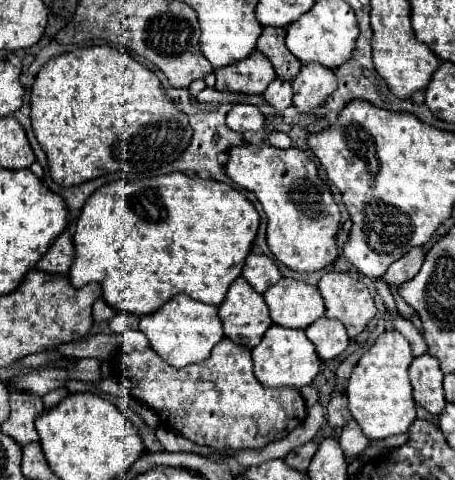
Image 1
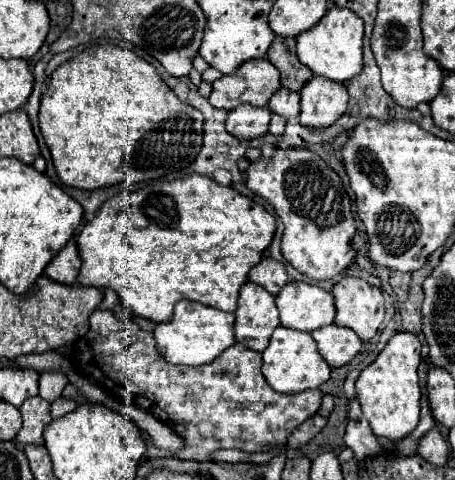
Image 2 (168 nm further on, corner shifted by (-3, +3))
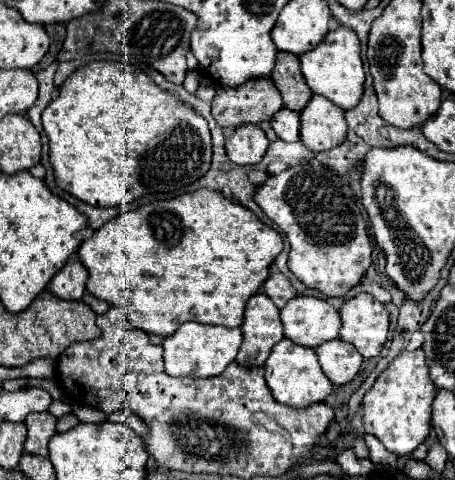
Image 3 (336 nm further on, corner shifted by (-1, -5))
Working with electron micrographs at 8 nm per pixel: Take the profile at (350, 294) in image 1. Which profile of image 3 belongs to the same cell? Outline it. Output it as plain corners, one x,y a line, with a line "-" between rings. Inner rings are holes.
361,292
343,302
339,314
343,322
339,338
353,344
363,358
379,356
389,330
389,314
385,306
371,294

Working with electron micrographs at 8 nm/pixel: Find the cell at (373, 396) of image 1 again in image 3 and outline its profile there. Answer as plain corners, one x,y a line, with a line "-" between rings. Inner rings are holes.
403,350
375,380
363,396
363,426
367,434
377,436
389,452
399,456
411,454
429,434
431,402
437,388
429,378
423,350

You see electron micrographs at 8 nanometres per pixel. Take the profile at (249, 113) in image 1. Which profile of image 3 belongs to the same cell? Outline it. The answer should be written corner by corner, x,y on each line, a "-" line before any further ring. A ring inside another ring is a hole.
245,124
235,128
235,132
225,140
227,156
235,164
257,164
267,152
269,140
265,132
255,124

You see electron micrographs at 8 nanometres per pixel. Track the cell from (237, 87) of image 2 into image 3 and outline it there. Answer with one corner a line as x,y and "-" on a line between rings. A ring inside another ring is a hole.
269,78
249,80
237,88
219,86
213,98
213,118
223,128
271,120
273,114
281,108
281,94

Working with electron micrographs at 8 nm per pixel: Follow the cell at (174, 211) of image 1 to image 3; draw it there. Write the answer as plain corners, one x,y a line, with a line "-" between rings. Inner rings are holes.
201,188
119,214
103,224
95,236
85,240
77,254
89,272
87,292
126,309
127,320
135,328
167,338
189,320
229,328
239,326
243,322
245,302
261,288
269,276
271,262
281,250
281,234
263,224
249,208
227,200
217,190

